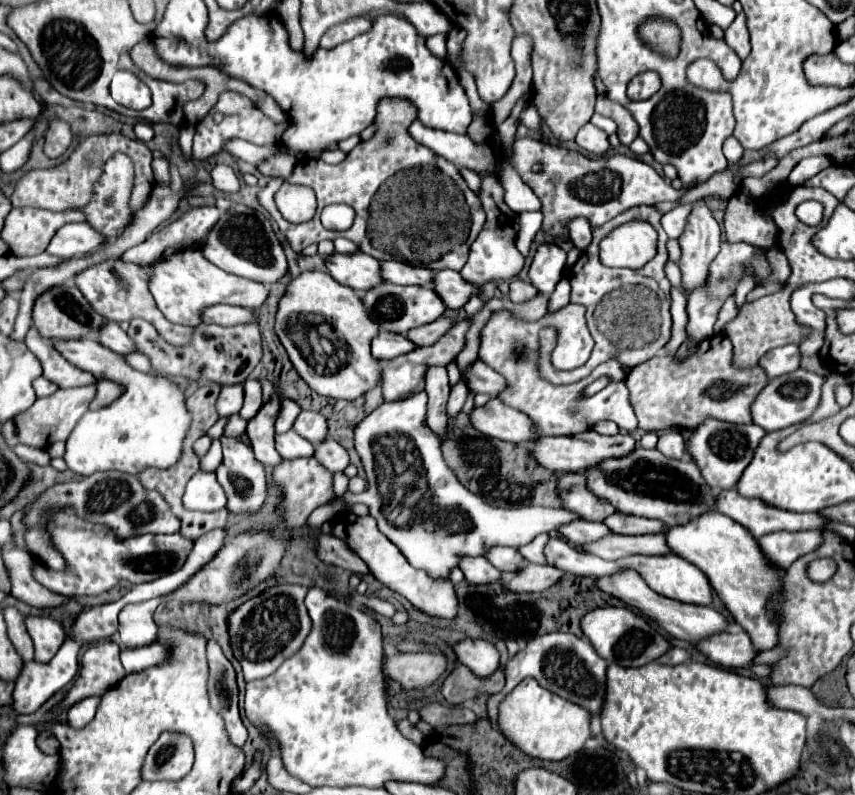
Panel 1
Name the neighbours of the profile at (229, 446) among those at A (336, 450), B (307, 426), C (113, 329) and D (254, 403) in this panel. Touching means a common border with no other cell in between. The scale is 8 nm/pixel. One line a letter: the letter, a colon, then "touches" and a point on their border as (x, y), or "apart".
A: apart
B: apart
C: apart
D: apart

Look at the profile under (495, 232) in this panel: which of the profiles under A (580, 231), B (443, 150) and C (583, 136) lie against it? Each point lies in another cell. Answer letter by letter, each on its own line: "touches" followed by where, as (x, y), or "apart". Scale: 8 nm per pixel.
A: apart
B: touches (490, 173)
C: apart

